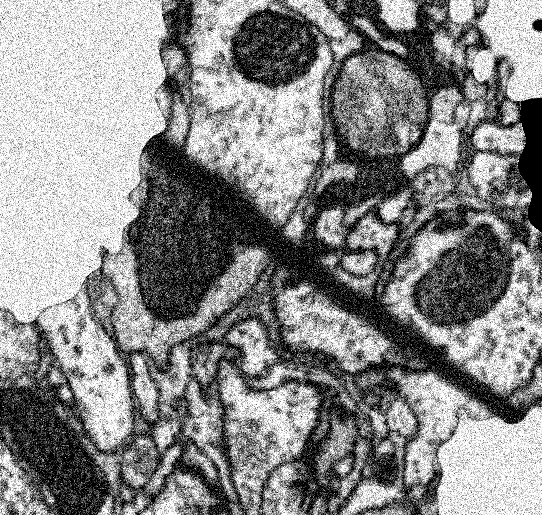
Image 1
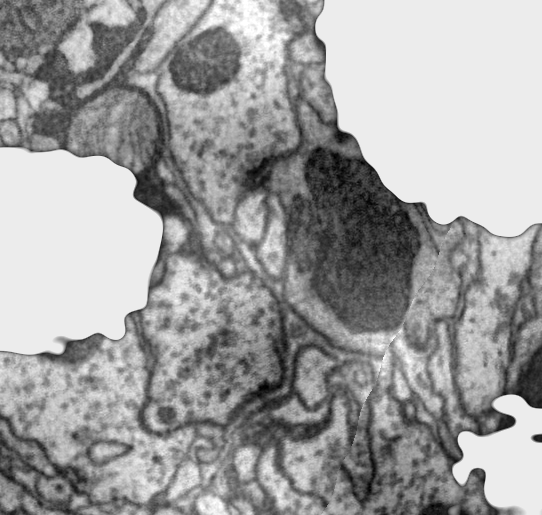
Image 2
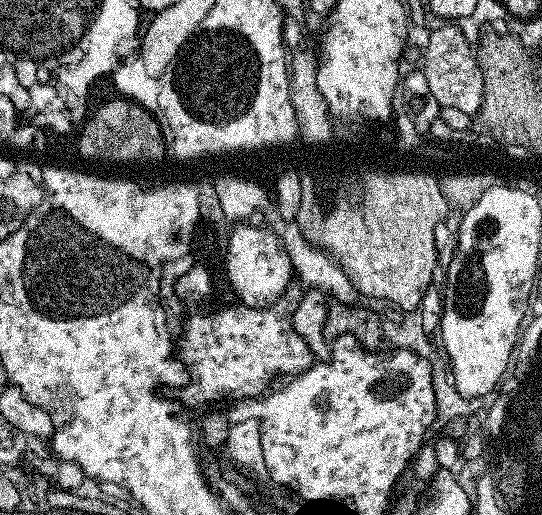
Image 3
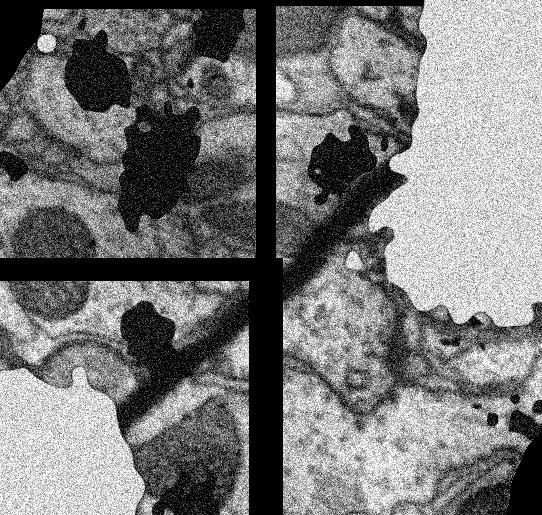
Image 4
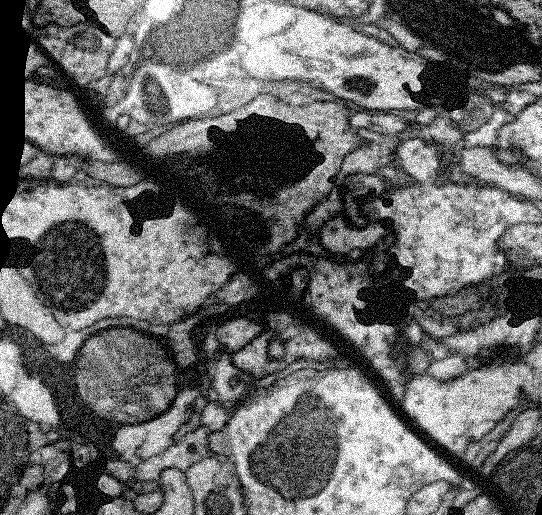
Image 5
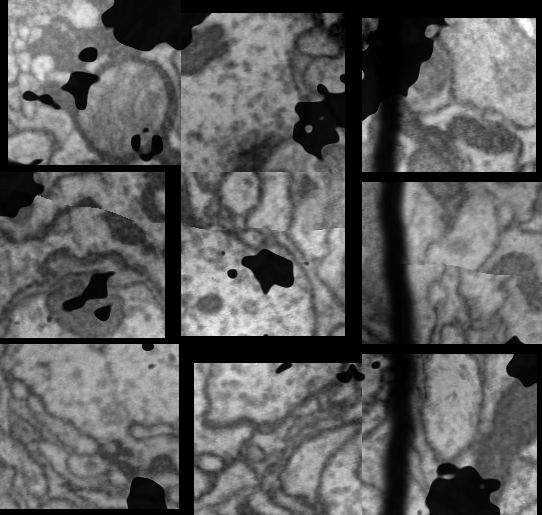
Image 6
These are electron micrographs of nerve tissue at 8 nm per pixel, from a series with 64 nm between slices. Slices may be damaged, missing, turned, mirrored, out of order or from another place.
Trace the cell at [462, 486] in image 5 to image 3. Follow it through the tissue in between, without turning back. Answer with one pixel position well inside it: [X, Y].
[71, 475]

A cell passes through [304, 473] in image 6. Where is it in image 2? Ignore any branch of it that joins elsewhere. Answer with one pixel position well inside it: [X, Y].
[244, 459]

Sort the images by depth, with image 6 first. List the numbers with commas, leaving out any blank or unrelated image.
6, 2, 1, 5, 4, 3

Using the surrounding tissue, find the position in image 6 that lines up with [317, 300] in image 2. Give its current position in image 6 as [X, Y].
[374, 293]

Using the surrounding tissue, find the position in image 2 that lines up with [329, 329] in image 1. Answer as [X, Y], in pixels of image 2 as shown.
[242, 378]

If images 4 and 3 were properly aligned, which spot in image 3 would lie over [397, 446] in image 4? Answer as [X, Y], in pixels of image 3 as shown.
[131, 432]

